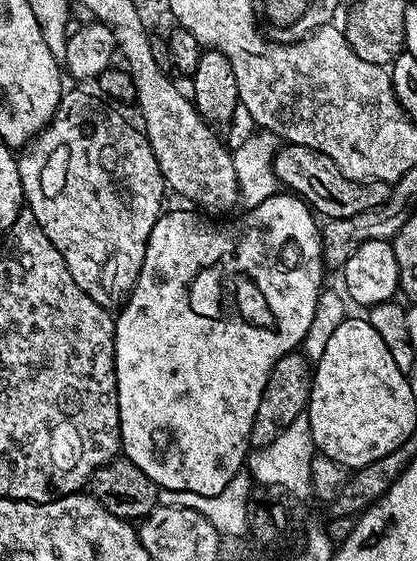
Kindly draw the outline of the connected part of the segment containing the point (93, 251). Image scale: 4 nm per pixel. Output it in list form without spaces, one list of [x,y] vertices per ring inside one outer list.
[[[71,89],[61,96],[55,117],[39,134],[38,141],[42,144],[56,146],[49,151],[36,177],[36,185],[27,186],[26,205],[46,239],[50,239],[62,255],[70,275],[74,275],[74,283],[78,283],[94,303],[112,311],[123,306],[128,294],[137,288],[146,243],[162,212],[160,204],[166,194],[166,182],[148,138],[137,126],[135,129],[118,110],[111,109],[116,107],[95,92]]]

